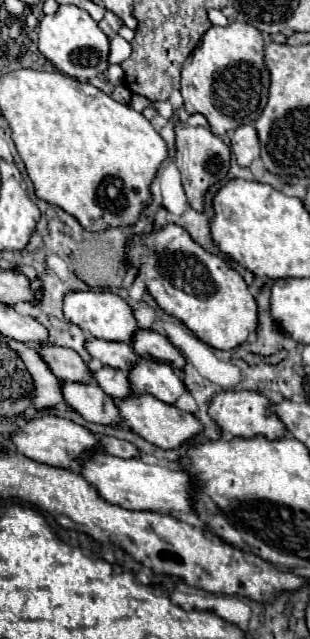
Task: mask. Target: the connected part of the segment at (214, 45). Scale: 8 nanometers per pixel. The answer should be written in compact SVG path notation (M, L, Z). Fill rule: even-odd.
M230 22L224 28L212 26L182 66L180 92L186 112L206 116L216 136L224 136L242 124L254 124L266 106L270 84L262 56L262 34L254 26L244 22Z

